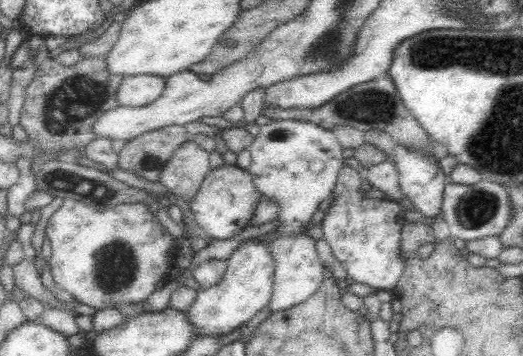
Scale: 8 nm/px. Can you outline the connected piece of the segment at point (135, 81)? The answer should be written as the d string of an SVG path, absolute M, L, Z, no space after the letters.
M150 74L125 76L117 88L117 100L123 106L145 106L155 102L166 86L166 77Z

